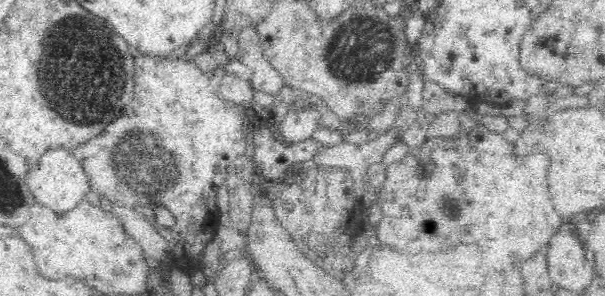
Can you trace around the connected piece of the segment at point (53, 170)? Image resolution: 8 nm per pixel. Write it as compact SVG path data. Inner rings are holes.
M45 150L41 160L37 160L37 168L27 170L25 174L25 182L29 186L29 192L35 196L37 202L41 202L43 206L63 212L63 210L71 210L89 190L89 178L81 166L81 162L69 152L69 150Z

